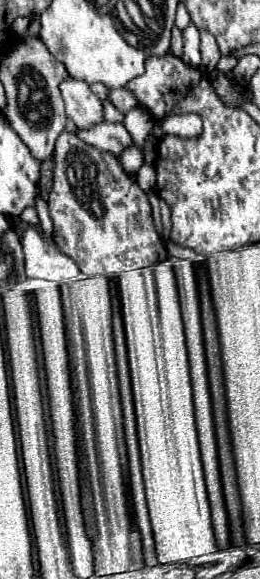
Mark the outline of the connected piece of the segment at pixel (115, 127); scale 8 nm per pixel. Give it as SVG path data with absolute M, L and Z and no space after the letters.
M99 123L87 131L79 131L77 133L79 139L83 139L85 143L93 145L99 151L107 151L115 157L121 157L123 149L133 145L133 137L131 133L121 125L121 123Z

